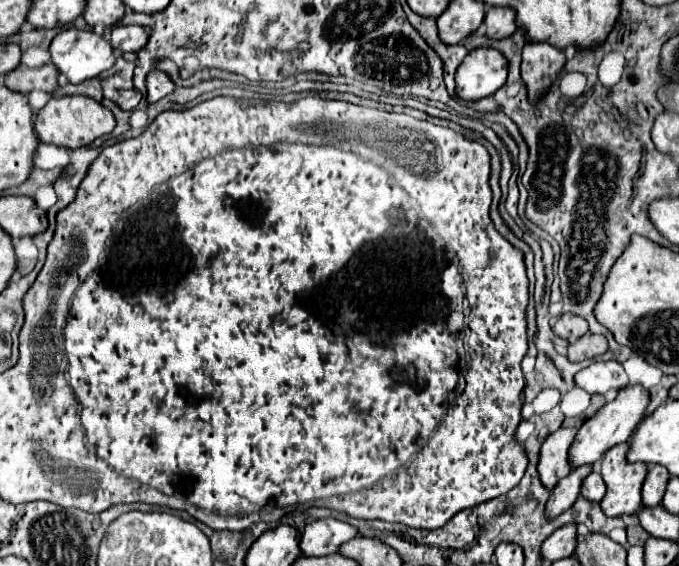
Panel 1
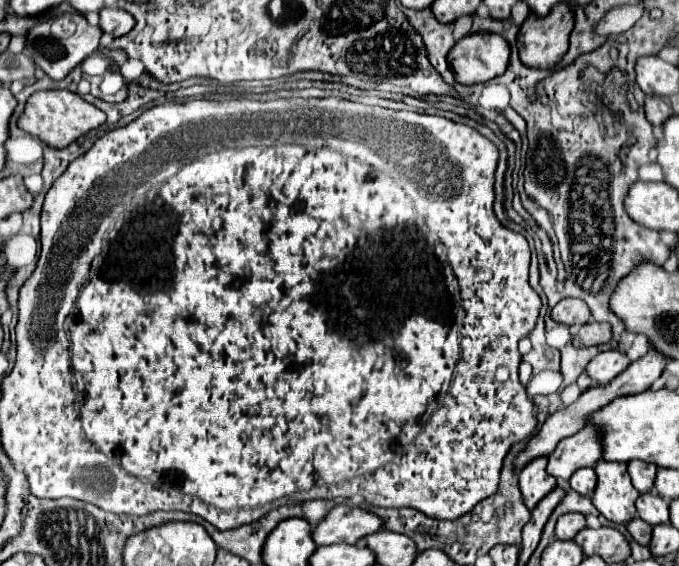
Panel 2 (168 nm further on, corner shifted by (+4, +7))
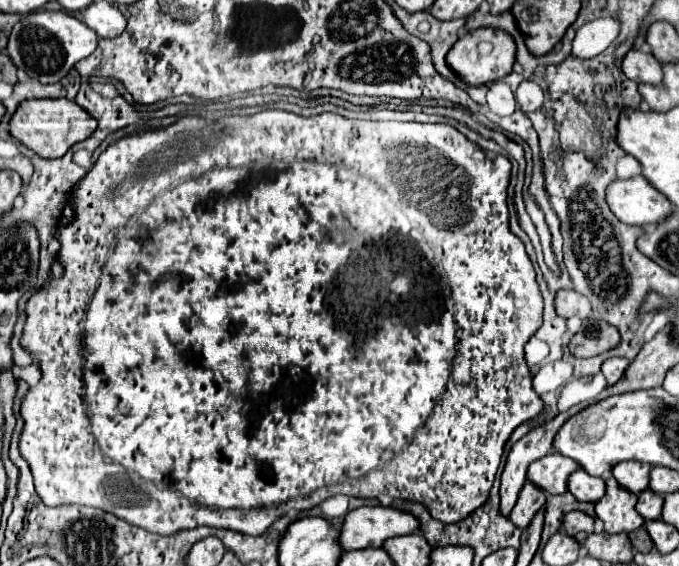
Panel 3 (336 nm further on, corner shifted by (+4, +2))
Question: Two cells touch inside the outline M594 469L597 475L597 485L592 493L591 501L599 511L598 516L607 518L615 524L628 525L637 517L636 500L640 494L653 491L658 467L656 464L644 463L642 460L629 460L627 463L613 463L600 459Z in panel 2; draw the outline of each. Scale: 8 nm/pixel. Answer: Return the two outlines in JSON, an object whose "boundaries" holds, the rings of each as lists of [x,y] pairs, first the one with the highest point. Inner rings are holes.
{"boundaries":[[[[600,459],[594,469],[597,475],[597,485],[592,493],[591,501],[593,506],[599,511],[598,516],[607,518],[615,524],[628,525],[634,517],[637,517],[636,500],[640,493],[630,479],[627,472],[627,463],[613,463]]],[[[638,459],[627,462],[627,472],[630,475],[634,488],[640,494],[653,491],[657,471],[658,467],[656,467],[656,464],[644,463]]]]}

